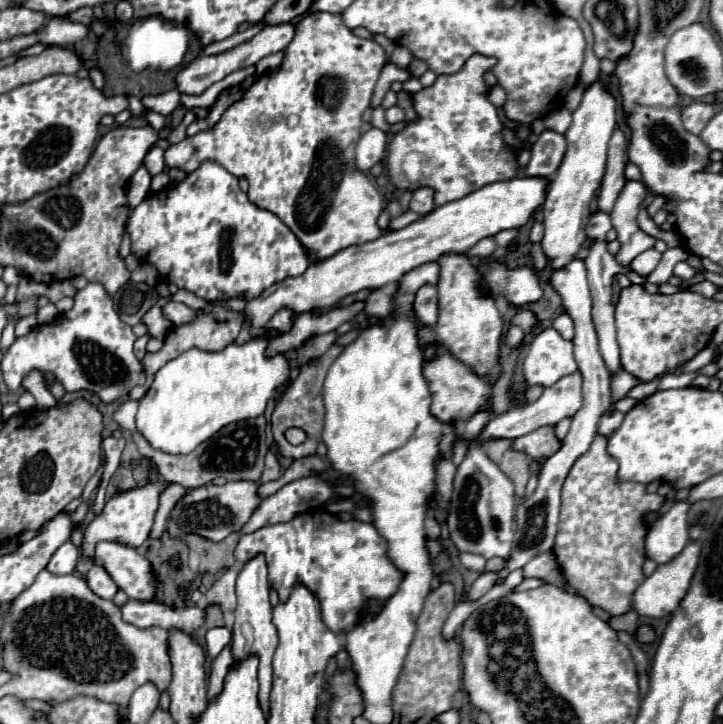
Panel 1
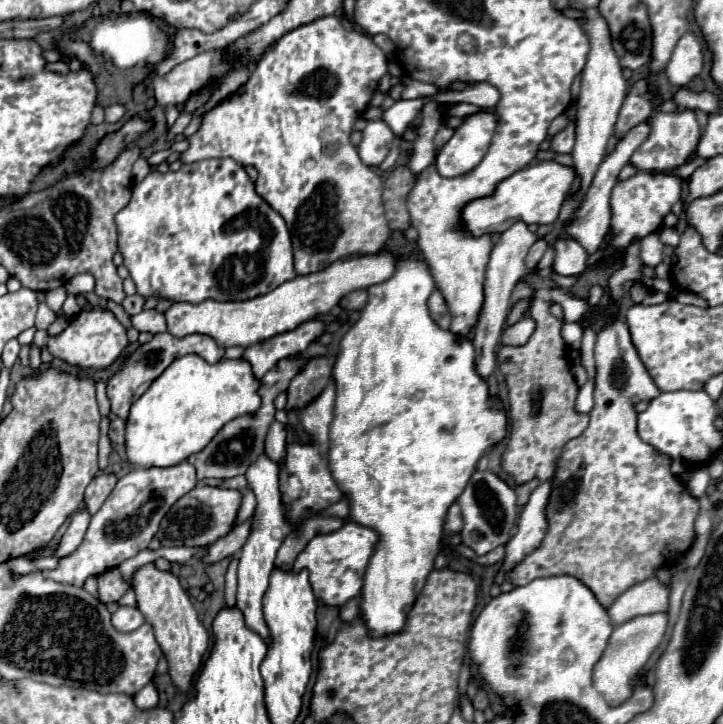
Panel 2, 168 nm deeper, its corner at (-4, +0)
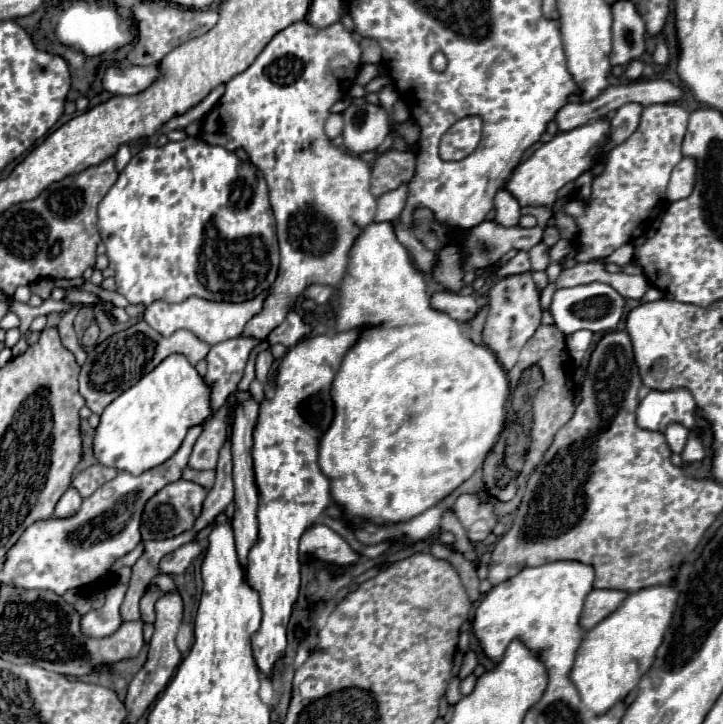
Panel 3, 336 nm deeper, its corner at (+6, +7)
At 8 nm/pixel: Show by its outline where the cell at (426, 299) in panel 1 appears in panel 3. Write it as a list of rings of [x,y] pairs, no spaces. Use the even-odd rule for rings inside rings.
[[[448,291],[434,293],[434,295],[430,297],[430,305],[432,305],[436,311],[448,313],[448,315],[450,315],[452,319],[456,319],[456,321],[474,319],[476,313],[478,313],[478,303],[476,303],[474,297],[454,295],[454,293],[448,293]]]

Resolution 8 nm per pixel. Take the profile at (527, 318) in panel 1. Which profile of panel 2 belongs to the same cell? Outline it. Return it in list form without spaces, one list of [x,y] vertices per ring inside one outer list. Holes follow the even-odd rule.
[[[520,300],[520,314],[516,318],[508,318],[508,324],[514,324],[522,318],[526,310],[536,318],[538,328],[532,338],[520,346],[502,346],[498,354],[500,370],[504,372],[508,384],[508,400],[510,400],[510,438],[506,450],[502,454],[502,470],[506,456],[506,470],[512,474],[516,484],[524,484],[532,478],[550,480],[554,470],[554,460],[558,458],[564,442],[582,434],[588,426],[588,414],[580,414],[574,408],[574,400],[578,396],[578,384],[570,372],[570,354],[568,346],[562,340],[562,320],[552,316],[548,310],[548,302]]]

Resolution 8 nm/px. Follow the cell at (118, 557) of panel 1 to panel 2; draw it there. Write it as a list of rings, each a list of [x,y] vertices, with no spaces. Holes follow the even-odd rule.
[[[154,564],[142,566],[134,576],[132,588],[138,598],[138,610],[144,614],[146,622],[150,622],[154,626],[156,640],[158,640],[164,656],[168,658],[168,674],[170,674],[172,682],[180,690],[186,690],[190,686],[194,672],[200,668],[202,656],[210,642],[206,628],[198,620],[198,614],[190,602],[188,594],[184,592],[184,588],[180,586],[178,578],[172,572],[162,572]]]

